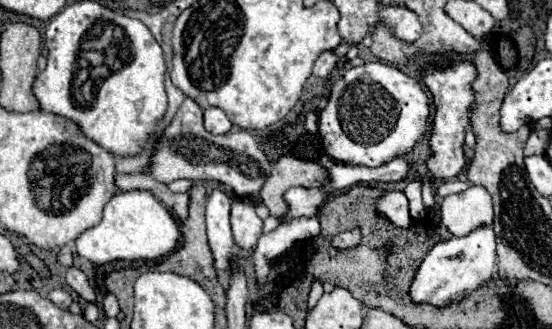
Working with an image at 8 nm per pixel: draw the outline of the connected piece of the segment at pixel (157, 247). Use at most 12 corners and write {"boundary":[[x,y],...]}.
{"boundary":[[148,191],[116,193],[102,221],[76,239],[78,255],[158,261],[180,237]]}

